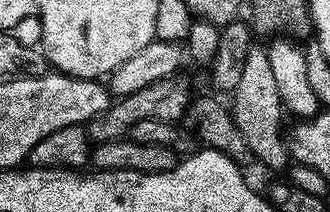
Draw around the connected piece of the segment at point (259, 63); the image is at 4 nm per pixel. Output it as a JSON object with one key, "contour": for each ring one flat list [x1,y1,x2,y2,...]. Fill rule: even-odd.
{"contour":[[251,48,248,56,244,56,244,68,240,72,240,80,236,83,236,88,232,91,232,98,234,98,232,113,236,120,236,128,244,132,255,159,259,163,262,161,270,170,282,170,286,165,291,165,288,138,284,130,282,134,284,107,265,49]]}

